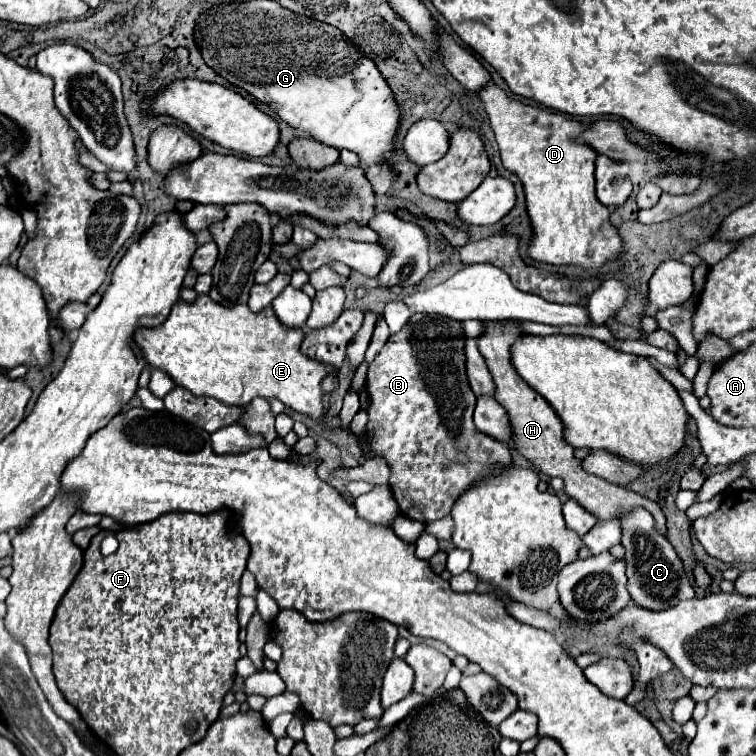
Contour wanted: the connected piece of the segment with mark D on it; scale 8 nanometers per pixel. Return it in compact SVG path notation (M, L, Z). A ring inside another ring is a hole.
M486 83L476 95L480 97L484 111L488 113L492 131L496 131L502 165L508 171L516 173L524 185L526 211L528 211L530 227L532 227L532 239L526 249L526 255L538 263L574 265L574 267L582 267L582 269L600 269L602 265L618 259L624 251L622 237L618 235L618 229L612 227L612 223L610 223L610 209L606 205L598 203L598 199L594 195L596 153L590 147L578 145L574 141L578 137L578 133L584 131L586 125L578 123L576 119L570 119L568 115L514 101L494 83Z

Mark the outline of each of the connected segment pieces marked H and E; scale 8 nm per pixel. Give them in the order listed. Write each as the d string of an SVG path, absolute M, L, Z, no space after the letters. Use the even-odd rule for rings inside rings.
M486 321L484 323L484 333L478 337L478 349L482 357L486 359L486 365L492 373L496 391L494 399L506 409L510 415L510 427L512 427L512 441L510 447L514 447L522 457L526 457L534 469L548 477L562 477L566 483L566 495L576 499L584 509L588 509L592 515L598 519L618 519L618 515L630 511L632 507L644 507L652 513L658 531L664 535L666 525L664 525L664 515L658 503L626 489L626 487L616 487L612 483L606 483L604 479L598 479L596 475L590 475L582 471L580 459L574 457L574 449L564 443L562 439L562 421L558 419L556 411L546 403L542 395L538 395L526 381L520 379L516 369L512 367L510 361L510 349L516 343L516 339L524 335L522 327L518 321Z
M198 295L196 303L178 301L172 307L170 317L156 329L138 329L136 331L136 345L144 351L144 359L152 365L168 373L176 385L186 383L182 387L188 387L194 395L210 395L214 399L220 399L230 405L246 405L254 397L266 397L266 399L280 399L286 407L292 411L304 413L322 427L336 431L342 427L340 417L326 417L324 415L324 391L322 391L322 379L328 375L334 375L334 367L320 363L316 359L306 357L300 351L300 343L304 339L302 329L286 327L278 321L272 307L266 307L262 313L252 313L248 305L238 307L222 307L216 305L208 295Z

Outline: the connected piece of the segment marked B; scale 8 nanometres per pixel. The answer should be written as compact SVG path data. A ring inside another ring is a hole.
M414 313L400 333L390 335L386 345L368 367L366 387L372 403L368 407L370 419L366 425L366 439L390 463L390 489L402 515L420 523L446 517L456 499L472 485L484 481L492 467L506 469L512 465L508 445L480 433L472 423L476 395L466 379L462 351L464 339L466 337L458 321L442 319L442 315Z

